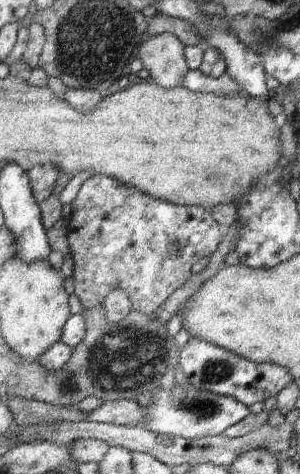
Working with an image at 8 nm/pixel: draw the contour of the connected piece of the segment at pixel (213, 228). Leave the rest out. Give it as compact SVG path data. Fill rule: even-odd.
M105 174L87 179L73 201L76 210L66 227L74 263L72 278L75 280L75 294L82 303L82 312L98 305L102 307L105 296L111 290L122 289L135 311L145 315L155 313L191 277L192 266L216 252L224 233L223 227L212 217L211 211L204 207L177 205L157 199L134 185Z

